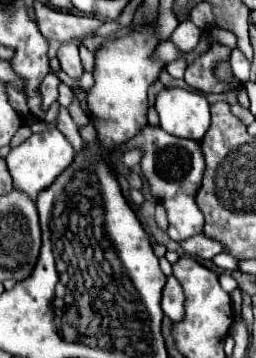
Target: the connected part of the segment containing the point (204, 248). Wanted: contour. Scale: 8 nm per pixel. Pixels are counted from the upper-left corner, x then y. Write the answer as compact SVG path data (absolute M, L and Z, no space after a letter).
M197 234L197 236L189 238L189 240L185 240L181 246L183 246L183 250L187 254L203 258L203 260L211 260L215 254L223 252L223 246L219 242L215 242L215 240L205 238L205 234Z

